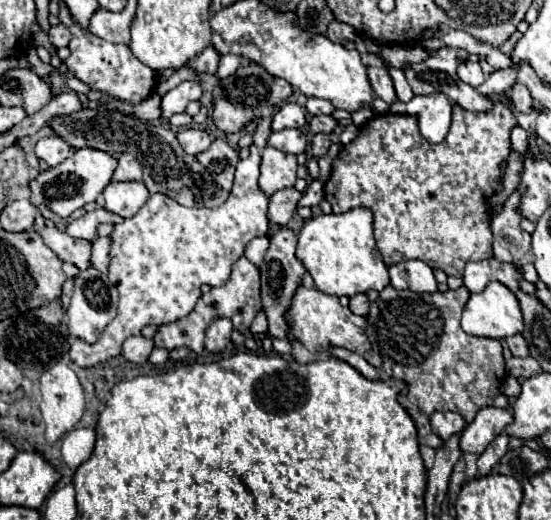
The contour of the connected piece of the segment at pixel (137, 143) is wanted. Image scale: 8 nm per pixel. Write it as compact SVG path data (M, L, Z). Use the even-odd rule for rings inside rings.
M78 110L78 114L70 114L66 118L54 118L48 128L52 128L60 138L64 138L72 148L96 148L110 154L124 154L130 152L134 158L138 158L142 170L144 170L144 184L148 186L150 194L166 194L174 200L178 200L182 206L206 206L206 208L218 208L226 198L230 196L232 182L234 182L234 170L240 160L238 152L226 142L226 140L214 140L212 146L198 154L190 156L186 154L176 134L168 128L162 128L158 124L138 122L134 118L128 118L128 114L122 114L118 110Z

